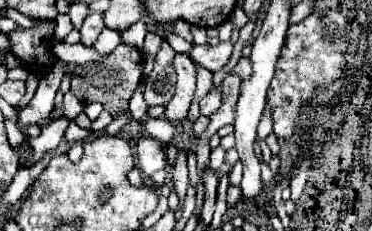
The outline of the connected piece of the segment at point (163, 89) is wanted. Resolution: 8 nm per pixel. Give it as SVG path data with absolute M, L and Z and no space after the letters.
M163 41L155 57L155 67L145 79L145 101L147 105L167 105L175 93L175 71L173 71L175 51Z

